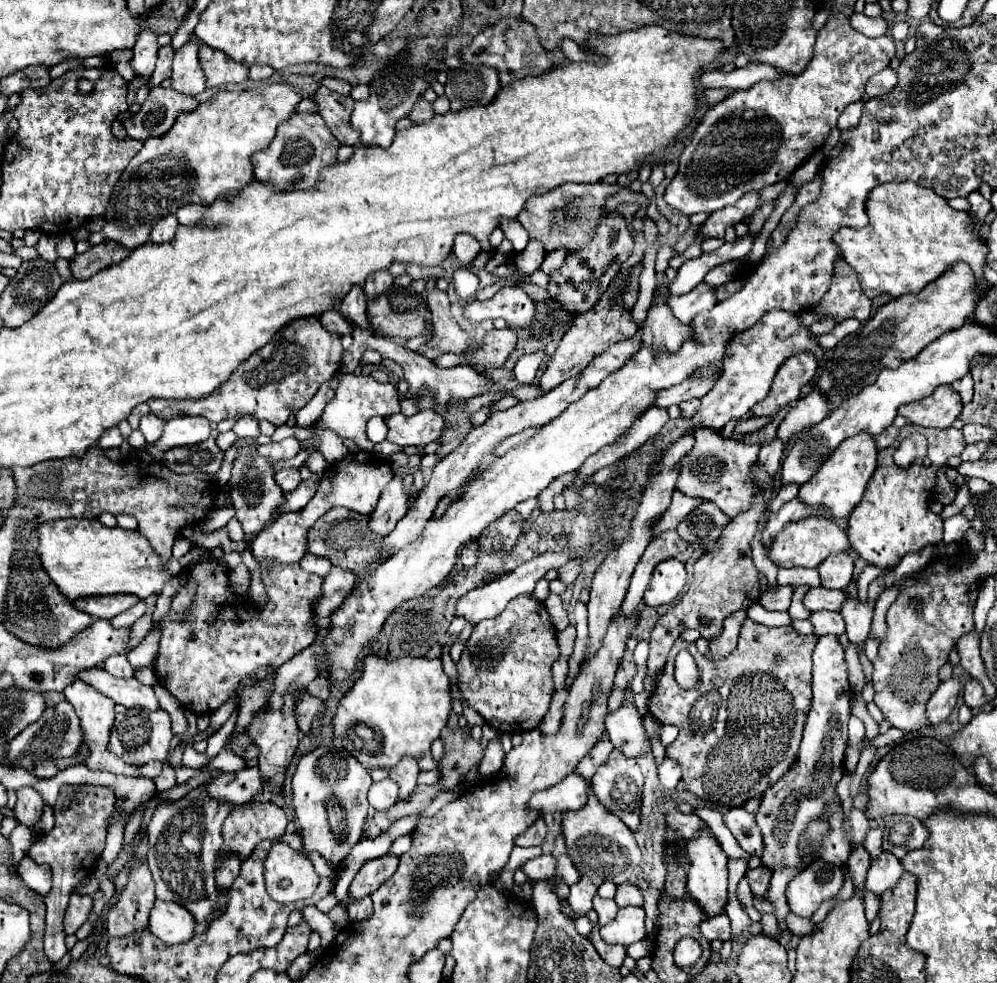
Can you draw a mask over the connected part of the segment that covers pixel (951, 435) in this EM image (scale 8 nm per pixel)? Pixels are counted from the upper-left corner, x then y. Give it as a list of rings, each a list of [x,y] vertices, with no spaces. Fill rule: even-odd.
[[[905,425],[899,437],[895,439],[895,443],[879,451],[877,469],[867,483],[861,503],[853,509],[853,515],[849,517],[847,535],[849,535],[851,547],[855,549],[855,553],[863,557],[867,563],[887,569],[887,567],[895,567],[905,553],[919,551],[925,545],[937,545],[943,537],[943,521],[939,515],[929,511],[927,499],[931,497],[931,491],[935,487],[937,469],[943,463],[947,463],[951,455],[959,455],[963,449],[965,449],[963,433],[955,427],[933,429],[933,427]],[[913,433],[921,433],[927,437],[929,465],[923,463],[923,459],[915,459],[909,469],[903,469],[895,465],[893,453],[899,447],[899,441],[903,441],[905,437]]]

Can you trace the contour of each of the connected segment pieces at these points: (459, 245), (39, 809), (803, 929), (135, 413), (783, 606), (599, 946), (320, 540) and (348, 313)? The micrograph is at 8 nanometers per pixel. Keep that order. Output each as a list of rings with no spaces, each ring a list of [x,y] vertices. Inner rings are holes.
[[[457,235],[455,243],[453,243],[453,255],[463,263],[463,265],[471,265],[473,259],[479,255],[481,245],[473,235]]]
[[[23,787],[21,791],[17,791],[17,803],[13,807],[13,815],[17,823],[25,827],[33,827],[43,813],[43,805],[45,801],[37,791],[33,791],[31,787]]]
[[[793,913],[787,915],[785,923],[789,925],[787,929],[789,929],[793,935],[799,935],[799,937],[803,937],[803,935],[809,933],[809,931],[813,931],[813,923],[811,923],[811,919],[801,919],[801,917],[793,915]]]
[[[147,403],[137,405],[137,407],[135,407],[135,409],[129,413],[129,417],[127,417],[129,425],[131,425],[133,429],[137,429],[137,427],[139,427],[139,419],[141,419],[145,413],[149,413],[149,405],[147,405]]]
[[[787,585],[769,587],[761,595],[761,605],[769,611],[787,611],[791,605],[791,597],[793,597],[793,587],[787,587]]]
[[[597,925],[593,927],[593,933],[591,933],[589,937],[591,937],[591,943],[595,945],[597,953],[601,955],[601,959],[603,959],[605,963],[609,963],[611,967],[621,967],[621,965],[623,965],[625,947],[621,947],[621,945],[607,945],[607,943],[601,939],[601,935],[599,935],[599,927],[597,927]]]
[[[333,507],[329,513],[325,513],[309,529],[309,539],[307,539],[307,553],[325,557],[331,561],[331,565],[353,571],[353,573],[361,573],[361,571],[365,571],[365,567],[369,563],[377,561],[379,547],[381,547],[381,539],[373,539],[373,535],[369,535],[367,515],[353,513],[345,507]]]
[[[353,285],[351,291],[345,297],[341,313],[345,317],[349,317],[351,321],[355,321],[357,325],[361,325],[365,329],[371,329],[369,323],[367,323],[367,319],[365,319],[365,305],[367,305],[367,297],[365,297],[363,287],[361,285]]]

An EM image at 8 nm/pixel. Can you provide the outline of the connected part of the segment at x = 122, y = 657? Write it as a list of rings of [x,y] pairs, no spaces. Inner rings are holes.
[[[125,653],[111,655],[111,657],[105,661],[105,671],[111,673],[111,675],[115,675],[115,677],[125,677],[125,679],[133,675],[133,667],[129,665]]]

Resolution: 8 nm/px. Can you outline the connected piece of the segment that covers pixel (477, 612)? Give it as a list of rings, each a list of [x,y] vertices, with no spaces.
[[[545,551],[545,553],[537,555],[537,557],[533,557],[531,561],[521,563],[515,571],[503,575],[501,579],[495,579],[495,581],[491,581],[491,583],[487,583],[487,585],[483,585],[483,587],[477,587],[477,589],[465,593],[465,595],[459,599],[457,607],[455,607],[455,617],[463,617],[463,619],[465,619],[467,623],[471,623],[471,625],[477,625],[477,623],[483,621],[483,619],[493,619],[493,617],[497,617],[497,615],[505,609],[505,605],[507,605],[511,599],[515,599],[517,595],[533,593],[535,583],[537,583],[549,569],[559,569],[561,565],[565,565],[567,561],[571,561],[571,559],[575,559],[575,557],[577,557],[575,551]]]

